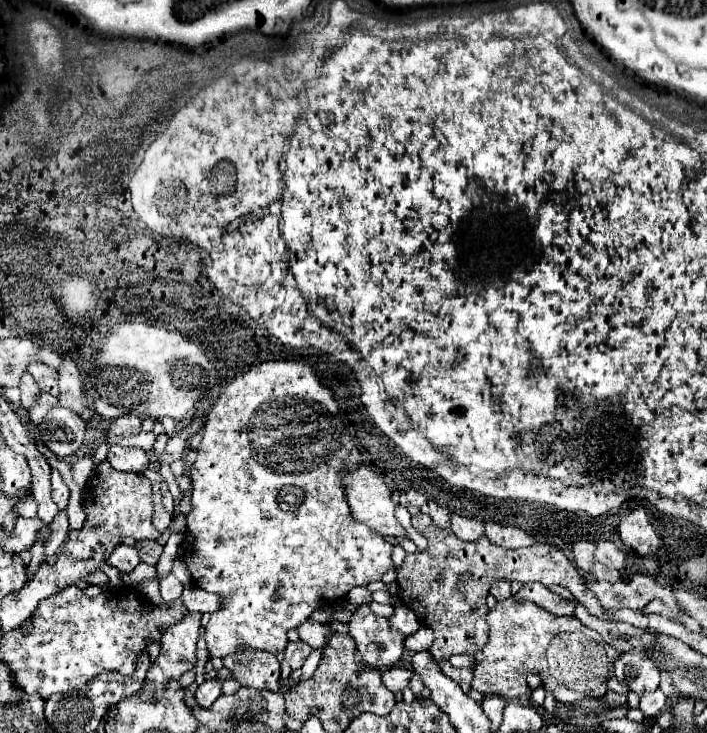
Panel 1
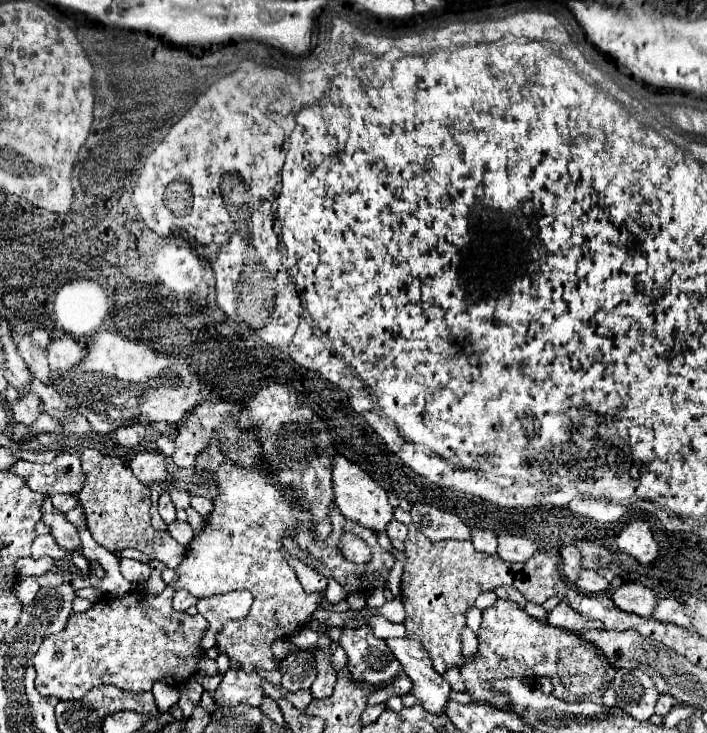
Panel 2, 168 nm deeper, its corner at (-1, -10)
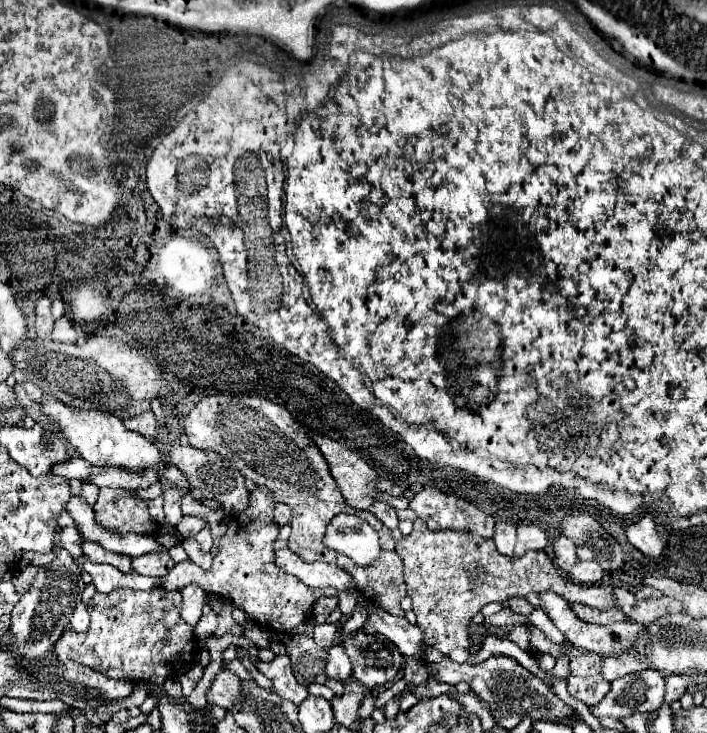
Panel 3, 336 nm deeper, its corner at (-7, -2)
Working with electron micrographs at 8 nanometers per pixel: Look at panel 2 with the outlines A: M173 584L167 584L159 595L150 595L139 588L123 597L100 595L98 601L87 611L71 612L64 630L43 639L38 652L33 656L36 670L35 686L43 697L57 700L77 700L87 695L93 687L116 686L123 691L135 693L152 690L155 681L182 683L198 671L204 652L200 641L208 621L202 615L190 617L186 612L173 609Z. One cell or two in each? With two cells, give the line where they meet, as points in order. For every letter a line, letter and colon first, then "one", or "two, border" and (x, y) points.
A: one

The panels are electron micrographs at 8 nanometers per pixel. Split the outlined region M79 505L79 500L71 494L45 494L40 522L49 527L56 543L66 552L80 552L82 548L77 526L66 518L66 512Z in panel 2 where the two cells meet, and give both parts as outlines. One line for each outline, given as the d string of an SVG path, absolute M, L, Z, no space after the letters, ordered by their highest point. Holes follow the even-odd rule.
M51 494L51 502L54 505L56 510L62 511L65 513L74 509L79 505L79 500L73 498L71 494Z
M45 494L40 522L49 527L50 534L62 549L66 552L80 552L82 544L76 531L77 526L68 521L65 513L55 509L51 494Z

